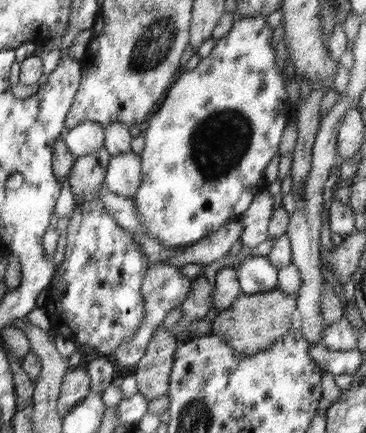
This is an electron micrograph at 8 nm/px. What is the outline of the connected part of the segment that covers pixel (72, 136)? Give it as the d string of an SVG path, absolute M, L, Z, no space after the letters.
M84 122L68 129L62 140L71 150L73 157L85 157L104 147L104 126L94 122Z

